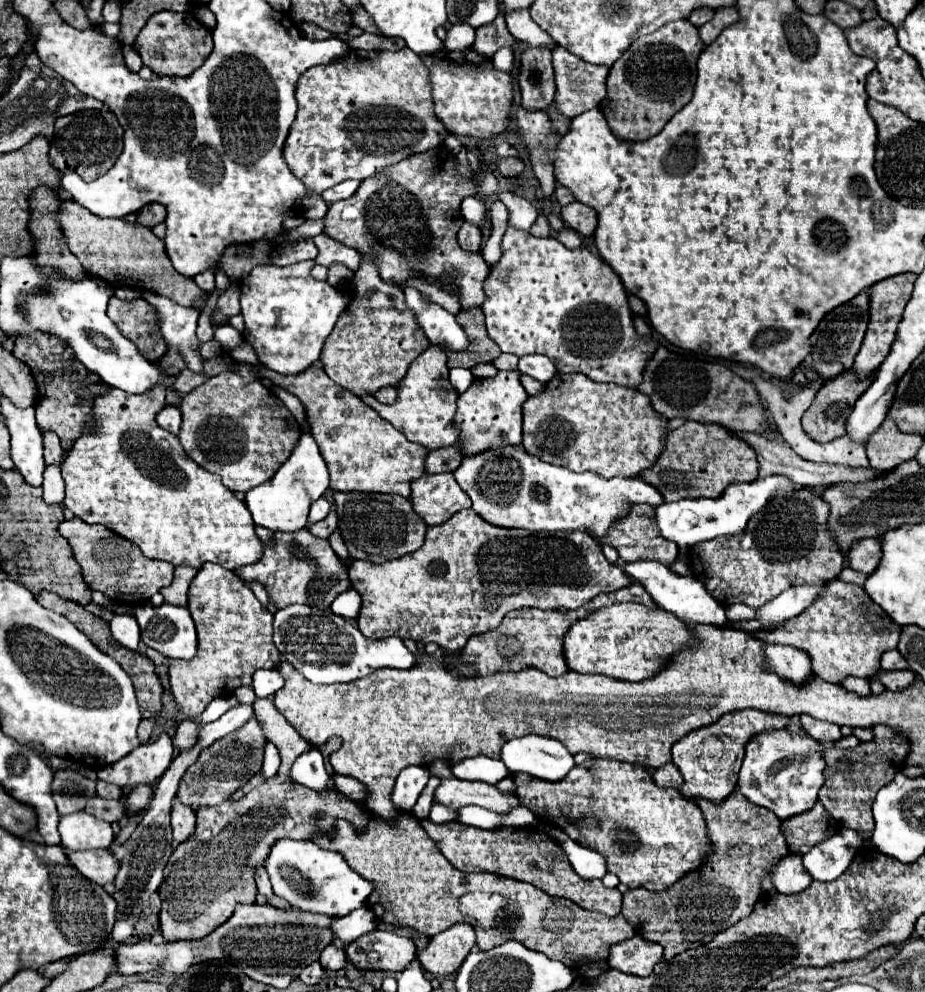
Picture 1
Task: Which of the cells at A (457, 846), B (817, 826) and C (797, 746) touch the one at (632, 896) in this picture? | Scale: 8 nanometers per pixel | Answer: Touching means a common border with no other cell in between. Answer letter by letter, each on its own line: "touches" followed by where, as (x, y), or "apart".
A: touches (621, 904)
B: touches (785, 837)
C: touches (759, 805)

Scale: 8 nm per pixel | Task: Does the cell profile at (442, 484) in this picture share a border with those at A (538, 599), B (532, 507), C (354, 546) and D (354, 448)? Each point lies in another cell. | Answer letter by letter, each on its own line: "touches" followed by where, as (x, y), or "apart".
A: touches (450, 516)
B: touches (461, 489)
C: touches (417, 513)
D: touches (411, 483)

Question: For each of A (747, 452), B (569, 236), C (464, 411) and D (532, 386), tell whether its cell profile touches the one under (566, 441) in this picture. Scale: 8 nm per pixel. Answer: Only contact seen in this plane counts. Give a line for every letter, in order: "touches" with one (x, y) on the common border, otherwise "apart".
A: touches (657, 455)
B: apart
C: touches (522, 420)
D: touches (539, 393)

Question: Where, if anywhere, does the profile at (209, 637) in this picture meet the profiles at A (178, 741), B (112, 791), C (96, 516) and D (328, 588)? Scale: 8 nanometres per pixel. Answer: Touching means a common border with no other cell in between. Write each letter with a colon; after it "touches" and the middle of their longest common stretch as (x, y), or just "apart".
A: touches (188, 718)
B: apart
C: touches (216, 563)
D: touches (239, 578)

